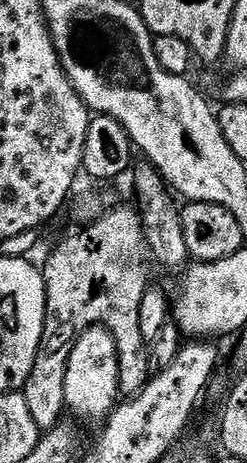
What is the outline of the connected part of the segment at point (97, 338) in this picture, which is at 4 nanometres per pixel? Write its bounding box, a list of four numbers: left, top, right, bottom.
[65,323,120,413]

